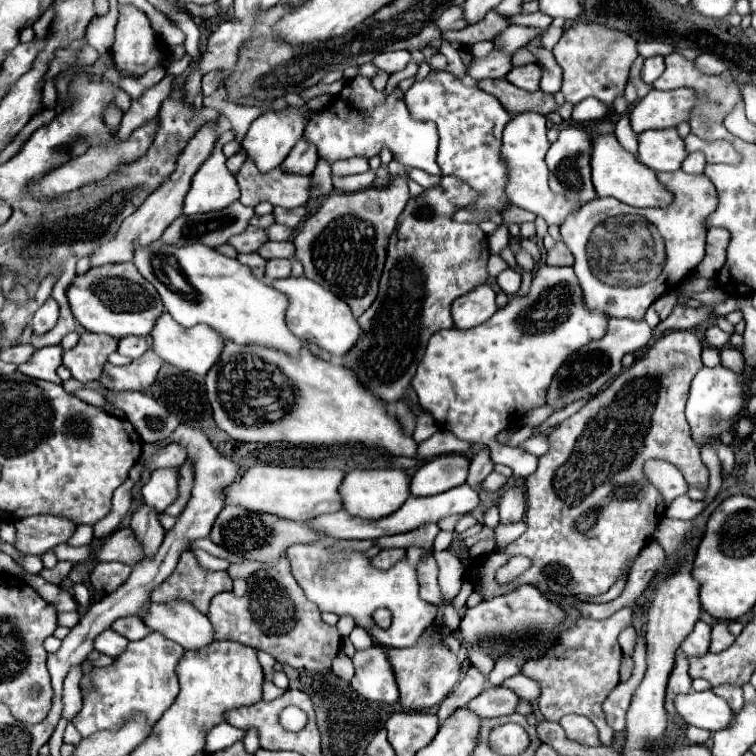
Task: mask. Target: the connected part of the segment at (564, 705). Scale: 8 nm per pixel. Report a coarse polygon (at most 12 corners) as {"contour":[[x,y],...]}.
{"contour":[[630,608],[578,618],[522,672],[546,720],[582,714],[612,744],[602,702],[620,682]]}

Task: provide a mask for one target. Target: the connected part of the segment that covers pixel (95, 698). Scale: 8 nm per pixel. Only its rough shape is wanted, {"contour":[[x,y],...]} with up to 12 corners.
{"contour":[[158,632],[84,680],[82,738],[160,720],[184,648]]}

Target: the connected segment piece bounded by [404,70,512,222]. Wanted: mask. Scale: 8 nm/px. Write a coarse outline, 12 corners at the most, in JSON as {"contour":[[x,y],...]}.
{"contour":[[432,70],[404,94],[438,126],[438,166],[481,195],[480,222],[500,212],[510,114],[476,86]]}

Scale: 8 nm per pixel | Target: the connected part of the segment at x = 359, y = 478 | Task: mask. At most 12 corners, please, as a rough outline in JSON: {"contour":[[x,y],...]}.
{"contour":[[352,470],[342,508],[378,520],[408,498],[404,470]]}

